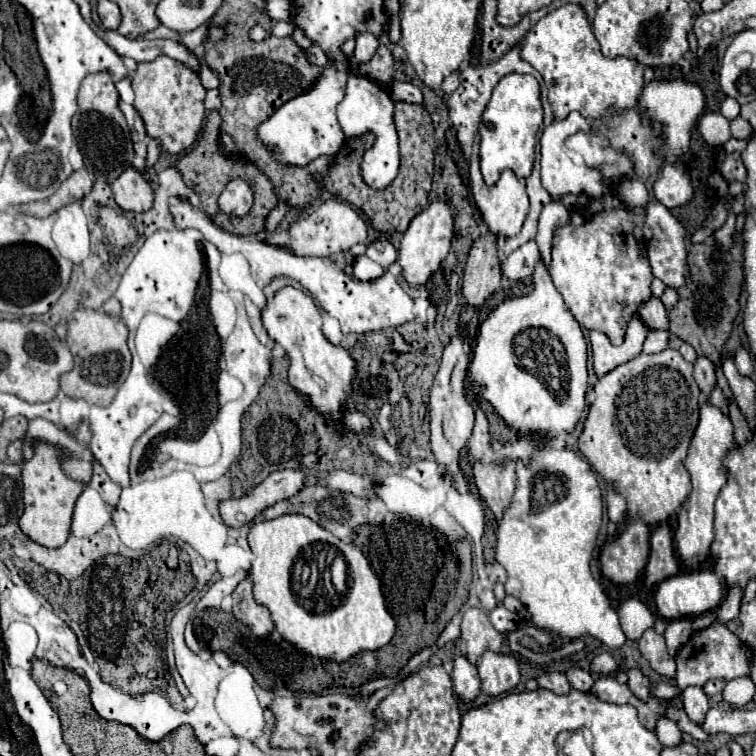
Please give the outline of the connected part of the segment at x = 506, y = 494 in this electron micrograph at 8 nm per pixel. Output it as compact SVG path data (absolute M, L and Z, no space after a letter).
M506 462L504 466L474 464L474 484L478 488L480 500L492 510L496 520L502 518L504 510L512 504L512 494L516 488L516 462Z

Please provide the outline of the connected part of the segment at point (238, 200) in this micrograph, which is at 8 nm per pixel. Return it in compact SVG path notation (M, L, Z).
M238 178L238 180L228 182L226 190L222 192L220 208L232 216L244 216L252 208L252 200L254 200L252 186L246 180Z

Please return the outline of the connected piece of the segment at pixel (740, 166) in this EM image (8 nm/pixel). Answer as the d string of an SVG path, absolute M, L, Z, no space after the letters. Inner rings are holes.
M732 152L726 156L726 160L720 164L720 172L722 176L732 182L732 180L738 180L738 182L746 182L746 166L740 158L740 152Z

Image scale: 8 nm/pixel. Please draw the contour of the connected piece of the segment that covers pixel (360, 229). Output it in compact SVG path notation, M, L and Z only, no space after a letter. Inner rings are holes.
M328 200L320 204L310 216L300 218L288 226L288 242L282 246L294 256L330 256L344 250L352 250L358 244L364 244L368 236L368 222L358 214L356 208L342 200Z

